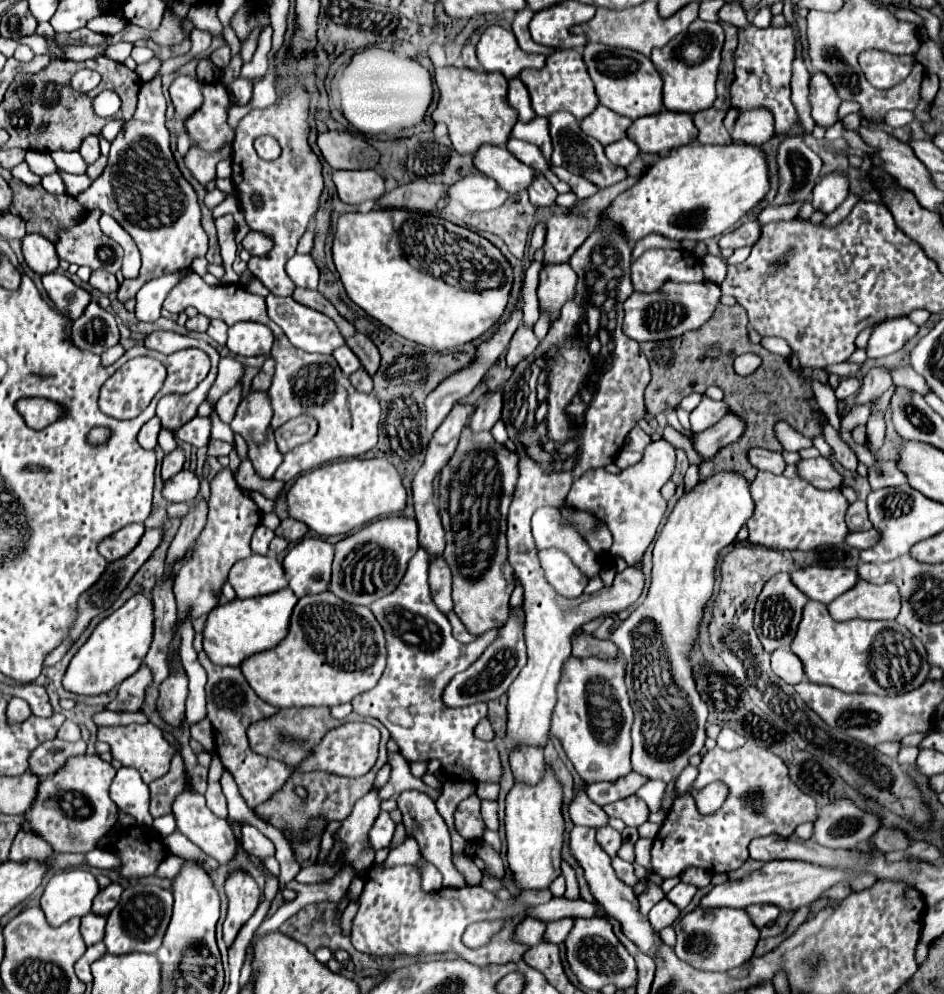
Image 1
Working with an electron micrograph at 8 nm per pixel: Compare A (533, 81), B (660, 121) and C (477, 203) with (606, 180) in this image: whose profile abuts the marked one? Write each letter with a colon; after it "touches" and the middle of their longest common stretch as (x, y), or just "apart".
A: touches (567, 111)
B: apart
C: apart

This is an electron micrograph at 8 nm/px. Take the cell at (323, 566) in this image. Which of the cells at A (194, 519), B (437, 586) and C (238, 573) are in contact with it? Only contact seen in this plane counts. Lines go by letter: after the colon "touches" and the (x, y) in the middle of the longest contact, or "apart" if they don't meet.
A: apart
B: apart
C: touches (286, 577)

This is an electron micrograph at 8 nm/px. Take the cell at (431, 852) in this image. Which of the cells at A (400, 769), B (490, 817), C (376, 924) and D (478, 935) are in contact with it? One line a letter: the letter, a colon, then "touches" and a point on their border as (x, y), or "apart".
A: touches (418, 791)
B: apart
C: touches (454, 887)
D: apart

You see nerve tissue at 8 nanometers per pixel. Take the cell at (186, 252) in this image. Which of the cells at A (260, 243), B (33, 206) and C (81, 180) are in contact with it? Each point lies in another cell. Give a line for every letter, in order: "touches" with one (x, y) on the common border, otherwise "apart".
A: apart
B: touches (80, 203)
C: touches (85, 190)

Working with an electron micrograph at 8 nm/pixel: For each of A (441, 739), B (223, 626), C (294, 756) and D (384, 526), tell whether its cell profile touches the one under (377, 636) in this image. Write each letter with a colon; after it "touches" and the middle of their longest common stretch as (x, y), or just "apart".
A: touches (386, 653)
B: touches (279, 642)
C: touches (304, 707)
D: touches (347, 601)

